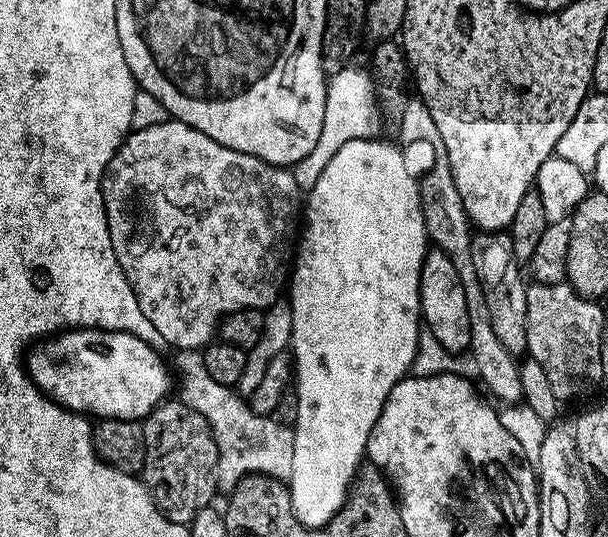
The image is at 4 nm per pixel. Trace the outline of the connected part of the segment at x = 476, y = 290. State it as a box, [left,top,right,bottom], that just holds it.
[399,97,522,404]

